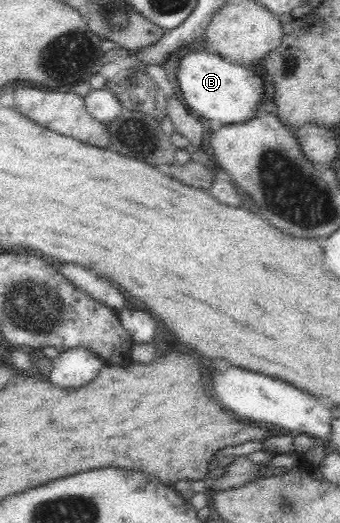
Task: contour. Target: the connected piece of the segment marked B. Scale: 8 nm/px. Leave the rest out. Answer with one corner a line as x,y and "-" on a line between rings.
211,49
192,51
181,57
174,76
185,105
196,117
205,117
214,125
250,119
250,115
254,115
254,107
260,105
264,95
262,79
254,68
235,65

